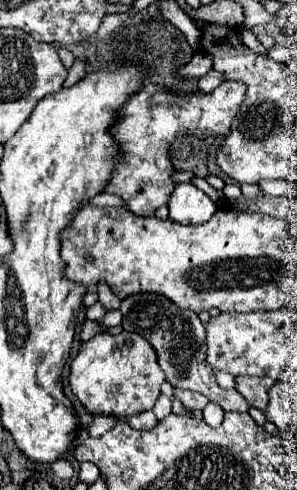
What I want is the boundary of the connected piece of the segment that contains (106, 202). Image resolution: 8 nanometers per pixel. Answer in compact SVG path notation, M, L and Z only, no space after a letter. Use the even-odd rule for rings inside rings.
M100 193L100 195L92 197L88 203L98 205L98 207L124 207L124 203L120 199L116 199L116 195L110 195L110 193Z

